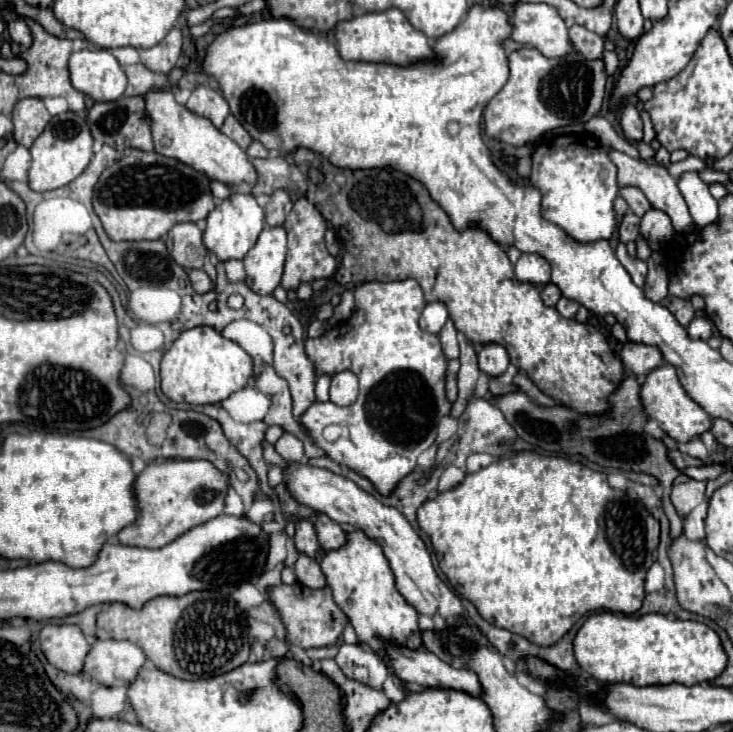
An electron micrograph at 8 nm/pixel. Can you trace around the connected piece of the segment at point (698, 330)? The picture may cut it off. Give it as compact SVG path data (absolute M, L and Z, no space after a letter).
M693 318L691 324L687 326L687 334L693 340L709 340L713 330L711 330L711 324L709 324L707 318Z

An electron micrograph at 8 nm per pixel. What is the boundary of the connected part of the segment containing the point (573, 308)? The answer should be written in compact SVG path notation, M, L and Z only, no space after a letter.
M561 298L561 300L557 302L557 306L555 306L555 308L559 310L559 314L561 314L563 318L575 318L575 314L577 314L577 310L579 310L579 304L577 304L577 302L573 302L573 300Z

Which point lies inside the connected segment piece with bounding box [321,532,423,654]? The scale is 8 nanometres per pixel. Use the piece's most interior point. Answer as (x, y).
(359, 575)

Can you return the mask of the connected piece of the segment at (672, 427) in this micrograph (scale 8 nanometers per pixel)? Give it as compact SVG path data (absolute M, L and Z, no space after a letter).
M663 364L647 374L645 382L641 384L641 402L645 406L647 416L657 420L659 426L663 428L663 432L677 442L689 442L693 438L699 438L707 430L711 430L713 418L697 402L693 402L687 396L687 392L683 390L683 386L677 378L677 372L671 364Z

